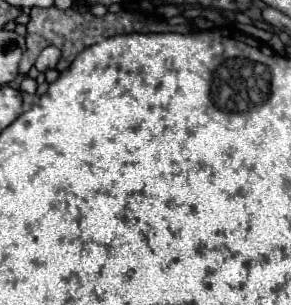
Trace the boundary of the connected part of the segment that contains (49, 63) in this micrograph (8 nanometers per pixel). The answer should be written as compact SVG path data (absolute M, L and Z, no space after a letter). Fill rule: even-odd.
M48 46L48 48L44 48L40 52L40 56L38 56L38 60L36 60L34 66L38 68L38 72L46 72L46 70L56 68L58 60L60 60L60 50L56 46Z

